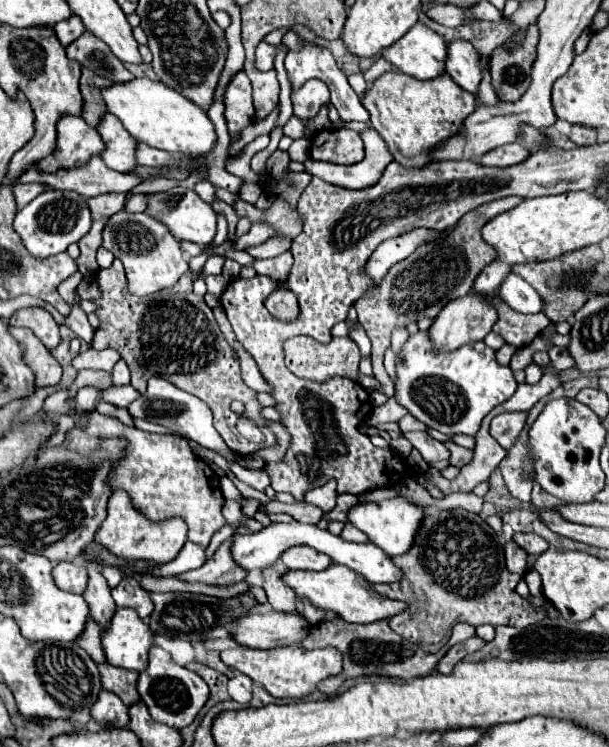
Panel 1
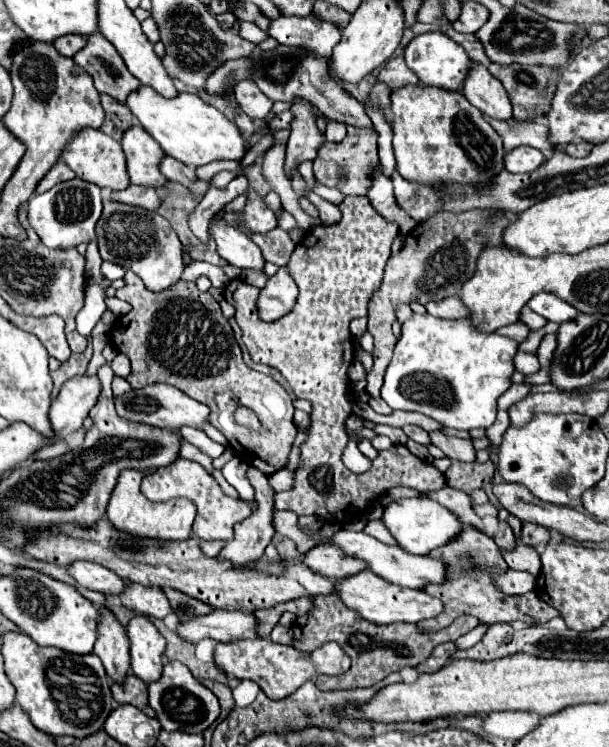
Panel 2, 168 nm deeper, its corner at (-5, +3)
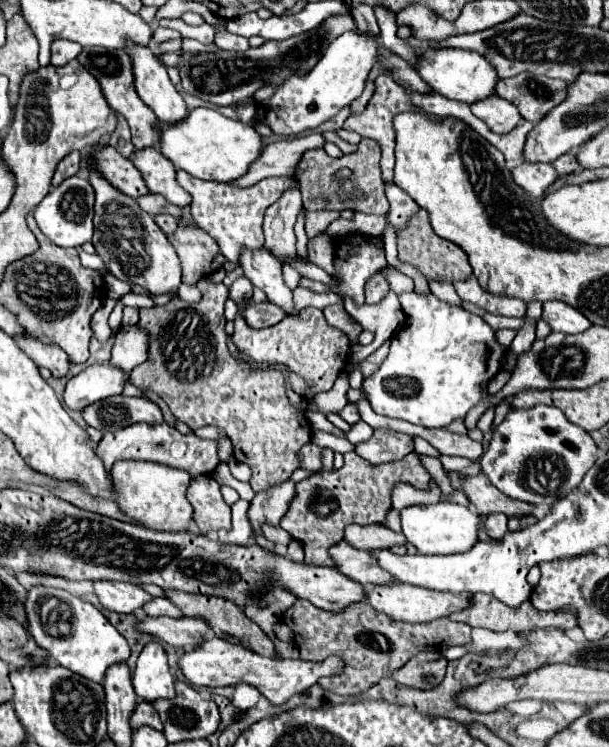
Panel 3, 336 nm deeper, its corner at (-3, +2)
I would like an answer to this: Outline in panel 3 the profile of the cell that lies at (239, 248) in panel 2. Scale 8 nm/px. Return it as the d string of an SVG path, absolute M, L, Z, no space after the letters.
M242 249L240 251L240 269L244 277L248 277L258 289L266 293L266 297L284 307L286 313L294 315L292 309L292 299L290 299L290 289L282 281L282 265L278 263L276 257L272 257L266 249Z

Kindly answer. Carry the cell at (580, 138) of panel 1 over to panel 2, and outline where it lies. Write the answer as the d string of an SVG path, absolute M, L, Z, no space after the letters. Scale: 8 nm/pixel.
M578 142L578 144L568 144L564 152L566 152L568 156L582 158L582 156L588 156L590 150L592 150L592 144L588 144L588 142Z

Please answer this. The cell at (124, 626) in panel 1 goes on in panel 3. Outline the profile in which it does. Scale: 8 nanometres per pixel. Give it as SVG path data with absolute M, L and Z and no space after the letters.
M150 641L144 645L136 671L132 675L134 691L142 701L154 699L170 699L174 697L174 677L166 663L166 651L158 641Z

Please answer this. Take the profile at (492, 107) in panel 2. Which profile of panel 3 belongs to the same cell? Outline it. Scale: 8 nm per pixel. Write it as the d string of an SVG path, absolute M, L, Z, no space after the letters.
M496 93L482 101L472 103L470 109L476 117L480 117L496 133L508 133L522 119L520 113L516 111L516 105L508 103L506 99L498 97Z

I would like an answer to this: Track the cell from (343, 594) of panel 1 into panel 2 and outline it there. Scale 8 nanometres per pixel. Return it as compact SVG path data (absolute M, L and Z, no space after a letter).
M364 570L352 578L338 580L336 594L348 608L356 610L362 618L376 622L376 624L394 624L394 622L416 624L420 620L434 618L442 612L442 602L438 598L428 596L424 590L412 590L412 588L388 584L388 582L384 582L384 578L372 574L370 570Z

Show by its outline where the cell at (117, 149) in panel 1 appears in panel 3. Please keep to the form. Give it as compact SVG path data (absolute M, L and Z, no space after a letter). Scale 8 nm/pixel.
M156 147L136 149L130 155L130 161L142 173L150 193L158 193L178 207L190 203L190 195L176 183L176 167Z

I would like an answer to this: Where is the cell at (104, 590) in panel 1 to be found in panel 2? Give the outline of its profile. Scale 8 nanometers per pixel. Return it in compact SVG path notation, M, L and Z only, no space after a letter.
M100 608L100 626L98 626L98 642L94 646L94 654L102 660L106 674L116 682L124 684L130 674L130 642L126 630L120 626L116 616Z

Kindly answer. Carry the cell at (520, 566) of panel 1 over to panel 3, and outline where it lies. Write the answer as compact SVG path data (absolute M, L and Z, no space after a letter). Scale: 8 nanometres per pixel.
M496 513L496 515L488 515L486 517L486 533L492 537L492 539L502 539L508 531L508 517L502 515L502 513Z

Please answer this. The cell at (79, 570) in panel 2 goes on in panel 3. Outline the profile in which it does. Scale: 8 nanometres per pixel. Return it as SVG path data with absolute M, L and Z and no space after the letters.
M94 581L92 585L102 607L116 613L134 613L142 609L146 599L152 599L142 587L122 581Z

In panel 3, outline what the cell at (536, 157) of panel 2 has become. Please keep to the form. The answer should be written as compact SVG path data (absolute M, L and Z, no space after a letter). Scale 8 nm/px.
M522 161L518 167L512 169L512 177L522 189L526 189L534 199L538 199L548 189L548 185L556 181L558 173L550 163Z

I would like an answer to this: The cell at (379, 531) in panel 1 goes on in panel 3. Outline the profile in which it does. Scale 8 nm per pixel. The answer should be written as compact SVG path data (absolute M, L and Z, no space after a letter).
M436 503L436 505L412 505L400 511L402 533L408 543L412 543L422 555L450 555L468 551L478 541L478 515L456 503Z

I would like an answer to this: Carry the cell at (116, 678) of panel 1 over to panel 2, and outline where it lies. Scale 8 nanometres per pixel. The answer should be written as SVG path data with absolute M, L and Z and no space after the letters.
M128 676L122 686L112 684L112 694L118 704L132 704L146 716L156 716L156 712L148 706L148 690L146 684L140 682L136 676Z

